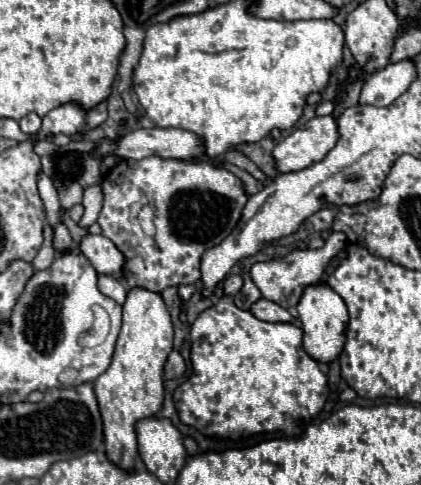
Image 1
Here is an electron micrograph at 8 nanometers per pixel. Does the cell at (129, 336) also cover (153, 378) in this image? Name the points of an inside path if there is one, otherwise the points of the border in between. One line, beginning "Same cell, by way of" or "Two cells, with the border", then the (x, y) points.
Same cell, by way of (155, 366)

